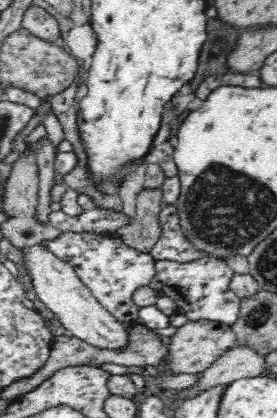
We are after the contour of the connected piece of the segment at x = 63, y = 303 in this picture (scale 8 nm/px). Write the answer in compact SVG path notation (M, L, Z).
M36 243L30 247L20 247L19 250L22 252L21 264L30 277L37 299L55 313L69 335L102 349L118 350L128 344L126 327L100 305L72 266L56 257L46 244Z

